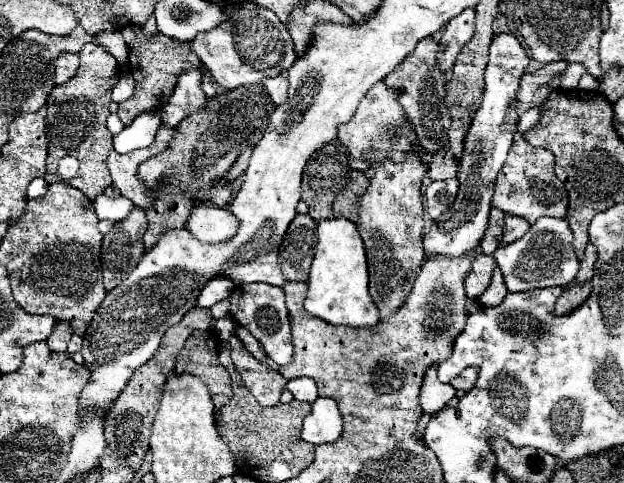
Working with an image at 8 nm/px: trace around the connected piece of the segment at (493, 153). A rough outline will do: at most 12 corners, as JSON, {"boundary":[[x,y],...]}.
{"boundary":[[493,37],[483,103],[465,137],[453,207],[423,235],[425,261],[479,247],[517,133],[529,57]]}

